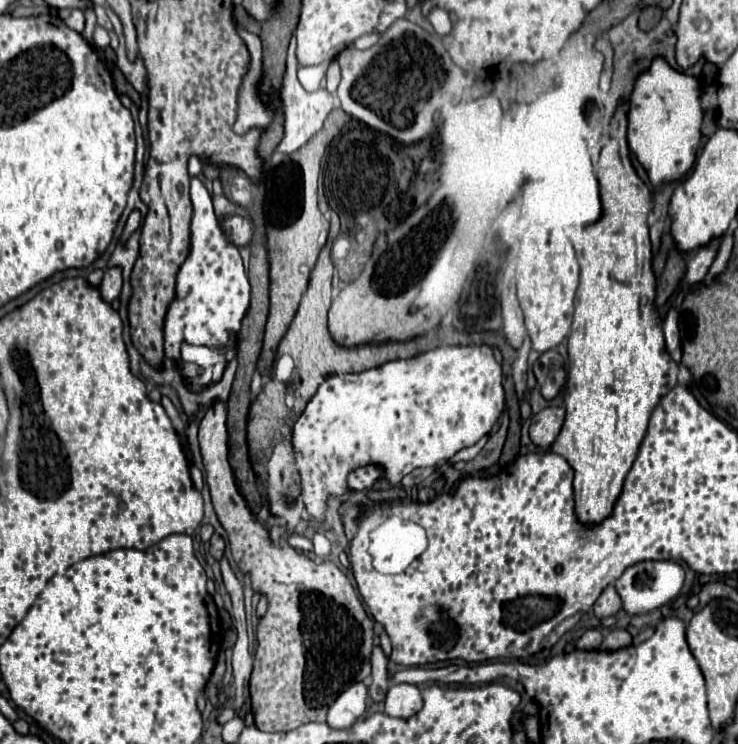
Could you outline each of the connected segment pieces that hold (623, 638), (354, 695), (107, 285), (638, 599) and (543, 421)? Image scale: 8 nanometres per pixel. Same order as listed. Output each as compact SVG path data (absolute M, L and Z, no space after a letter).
M616 628L616 630L610 630L606 636L604 636L604 642L602 642L602 650L620 650L620 648L626 648L632 644L632 636L628 630L624 628Z
M364 682L352 684L346 692L342 692L336 702L328 708L328 724L332 728L348 728L366 712L368 690Z
M108 268L104 272L102 284L100 284L100 296L104 298L104 302L112 302L118 298L122 288L122 272L120 268Z
M648 560L648 562L638 562L630 566L618 580L616 580L616 590L624 602L624 610L628 614L646 614L652 612L664 604L668 604L672 598L678 596L680 588L684 584L684 570L678 562L666 562L666 560Z
M560 406L544 408L542 412L538 412L530 424L530 440L536 446L548 450L562 430L564 416L566 416L566 410Z

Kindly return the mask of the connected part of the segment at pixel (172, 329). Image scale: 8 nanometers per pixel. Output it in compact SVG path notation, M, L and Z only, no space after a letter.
M192 178L192 226L190 226L190 252L176 276L176 296L168 306L164 318L164 354L178 360L182 340L190 344L222 346L230 342L232 350L238 346L240 326L250 306L250 282L238 246L234 246L222 230L214 214L212 196L198 178Z

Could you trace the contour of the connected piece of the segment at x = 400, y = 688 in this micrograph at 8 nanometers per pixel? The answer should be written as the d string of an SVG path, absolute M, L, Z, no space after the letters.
M392 684L386 696L386 714L394 718L410 718L422 708L422 696L418 686Z

